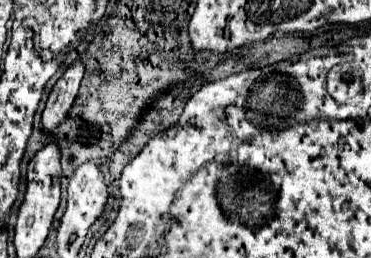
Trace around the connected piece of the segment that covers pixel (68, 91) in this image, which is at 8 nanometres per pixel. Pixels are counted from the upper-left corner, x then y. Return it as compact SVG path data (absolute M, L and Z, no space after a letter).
M77 59L75 63L71 63L67 67L67 71L53 85L49 99L45 103L45 109L43 109L43 117L41 117L45 131L49 131L49 129L57 127L61 121L65 121L67 111L71 109L71 105L77 97L83 71L85 71L85 65L81 59Z

